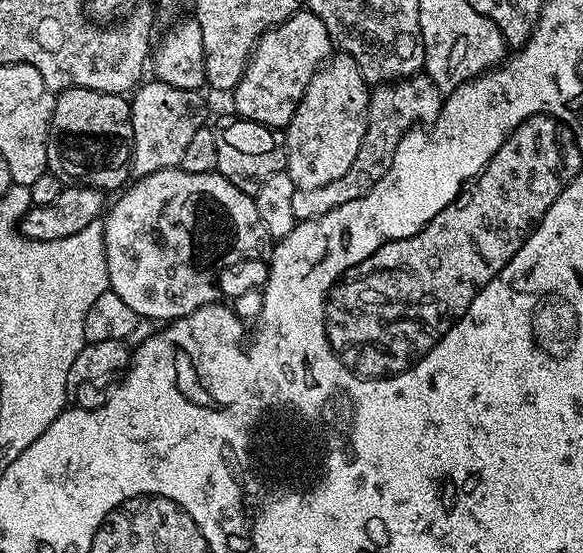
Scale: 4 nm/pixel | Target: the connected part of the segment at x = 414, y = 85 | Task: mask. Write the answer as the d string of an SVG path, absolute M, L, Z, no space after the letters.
M426 75L401 77L398 81L374 86L369 93L367 130L361 139L361 147L357 147L357 159L353 159L349 171L345 171L341 179L333 179L333 183L325 183L325 187L293 191L293 215L296 222L317 219L325 215L325 211L333 211L333 207L341 207L341 203L361 199L361 195L368 193L379 182L381 175L389 171L397 143L401 143L403 136L420 123L429 127L437 119L445 100L444 94L439 92L440 86Z

